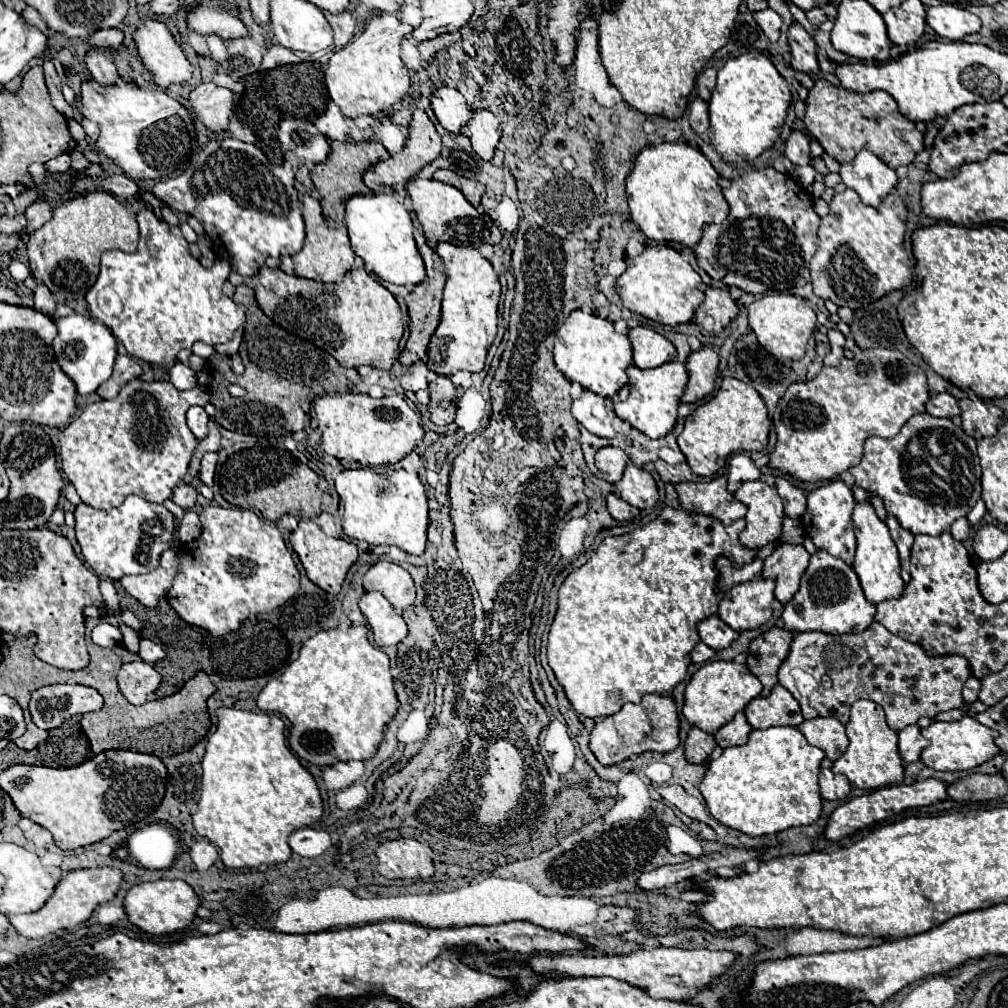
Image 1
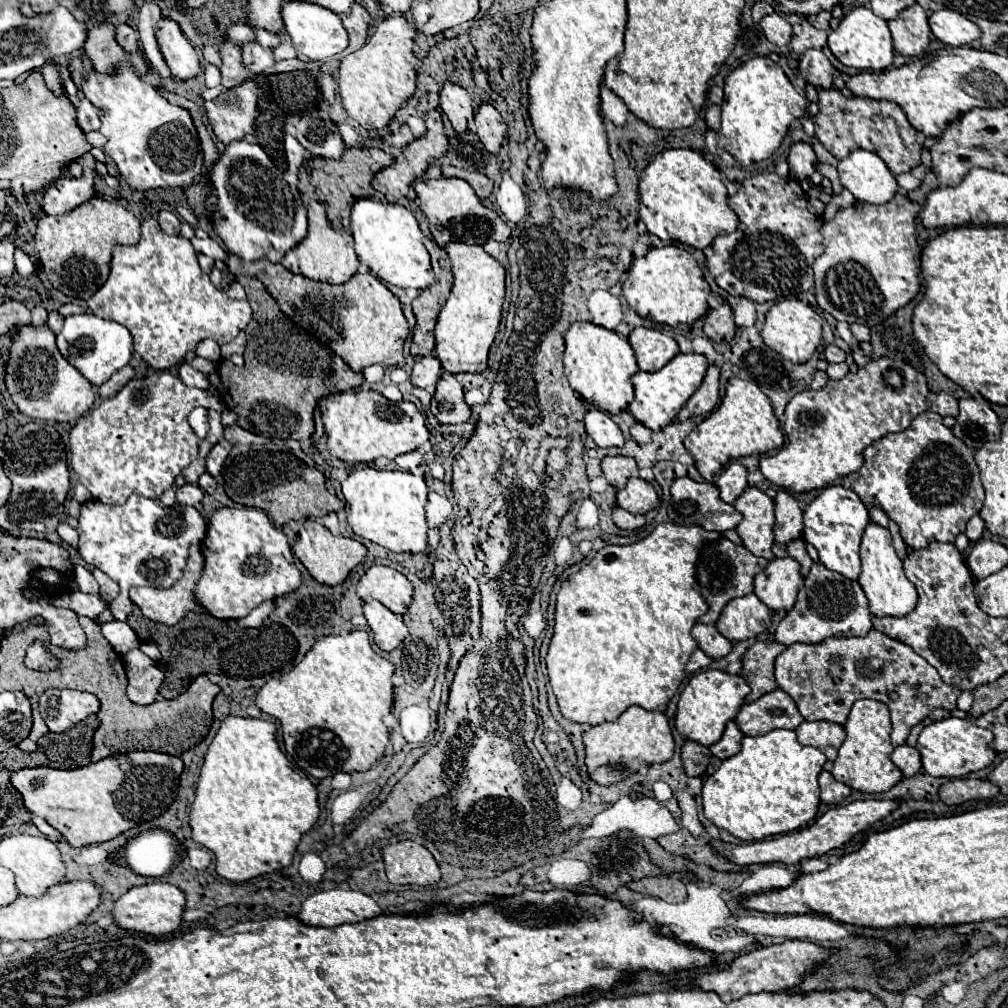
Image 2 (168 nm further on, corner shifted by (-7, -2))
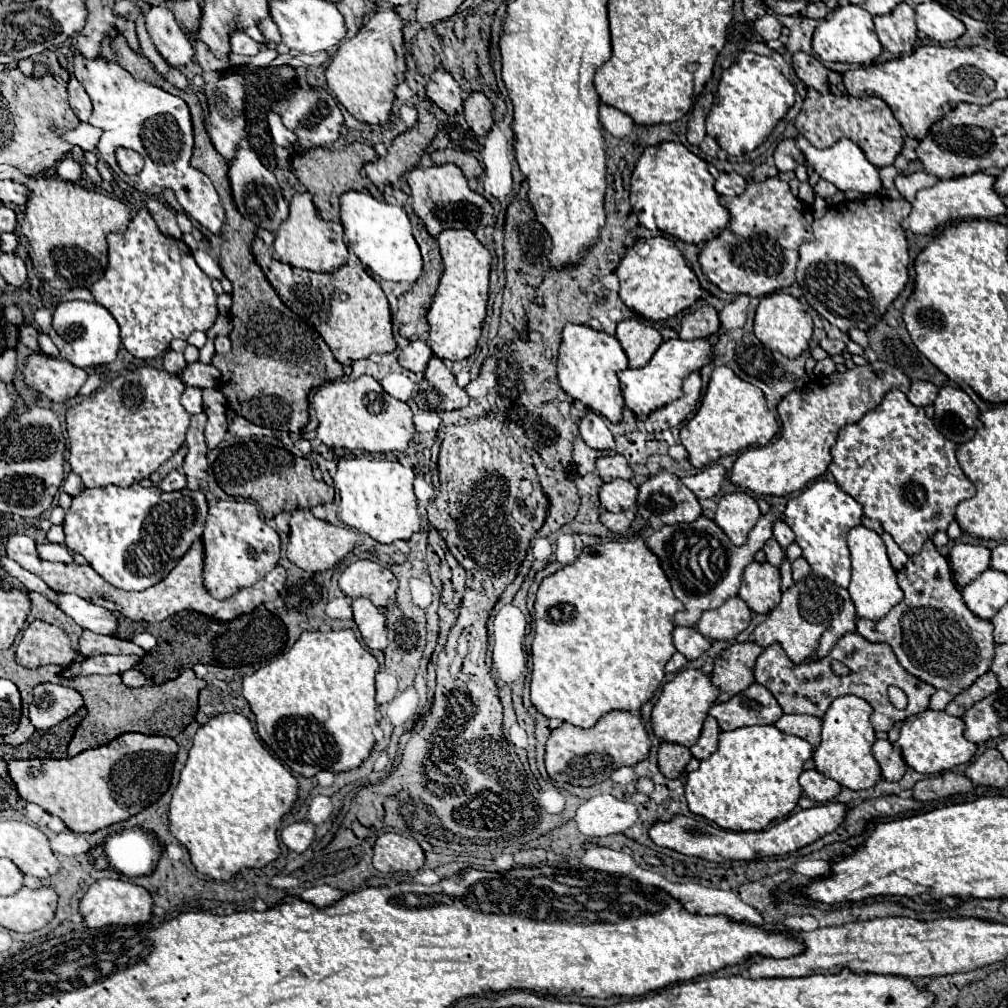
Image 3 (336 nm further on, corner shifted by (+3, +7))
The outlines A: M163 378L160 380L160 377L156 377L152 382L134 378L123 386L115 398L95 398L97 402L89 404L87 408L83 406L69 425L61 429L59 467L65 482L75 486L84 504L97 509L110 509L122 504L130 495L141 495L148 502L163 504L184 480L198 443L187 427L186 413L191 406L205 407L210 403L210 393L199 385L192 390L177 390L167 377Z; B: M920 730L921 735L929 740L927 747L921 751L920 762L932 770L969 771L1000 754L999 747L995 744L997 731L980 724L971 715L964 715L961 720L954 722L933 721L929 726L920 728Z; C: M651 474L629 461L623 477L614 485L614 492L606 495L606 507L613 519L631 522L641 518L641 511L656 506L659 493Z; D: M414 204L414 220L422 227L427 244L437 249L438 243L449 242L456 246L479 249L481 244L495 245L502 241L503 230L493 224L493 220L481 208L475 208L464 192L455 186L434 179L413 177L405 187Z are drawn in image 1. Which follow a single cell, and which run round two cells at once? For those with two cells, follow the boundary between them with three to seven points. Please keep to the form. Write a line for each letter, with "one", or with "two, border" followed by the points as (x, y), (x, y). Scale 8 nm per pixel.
A: one
B: one
C: two, border (613, 493), (627, 502), (640, 511)
D: one

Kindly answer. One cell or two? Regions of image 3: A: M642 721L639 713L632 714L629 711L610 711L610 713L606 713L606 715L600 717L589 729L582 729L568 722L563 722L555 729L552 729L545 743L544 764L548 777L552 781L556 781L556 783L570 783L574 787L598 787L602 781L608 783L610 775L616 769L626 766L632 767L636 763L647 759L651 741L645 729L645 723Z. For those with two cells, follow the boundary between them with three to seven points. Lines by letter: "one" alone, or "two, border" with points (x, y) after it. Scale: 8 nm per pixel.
A: one

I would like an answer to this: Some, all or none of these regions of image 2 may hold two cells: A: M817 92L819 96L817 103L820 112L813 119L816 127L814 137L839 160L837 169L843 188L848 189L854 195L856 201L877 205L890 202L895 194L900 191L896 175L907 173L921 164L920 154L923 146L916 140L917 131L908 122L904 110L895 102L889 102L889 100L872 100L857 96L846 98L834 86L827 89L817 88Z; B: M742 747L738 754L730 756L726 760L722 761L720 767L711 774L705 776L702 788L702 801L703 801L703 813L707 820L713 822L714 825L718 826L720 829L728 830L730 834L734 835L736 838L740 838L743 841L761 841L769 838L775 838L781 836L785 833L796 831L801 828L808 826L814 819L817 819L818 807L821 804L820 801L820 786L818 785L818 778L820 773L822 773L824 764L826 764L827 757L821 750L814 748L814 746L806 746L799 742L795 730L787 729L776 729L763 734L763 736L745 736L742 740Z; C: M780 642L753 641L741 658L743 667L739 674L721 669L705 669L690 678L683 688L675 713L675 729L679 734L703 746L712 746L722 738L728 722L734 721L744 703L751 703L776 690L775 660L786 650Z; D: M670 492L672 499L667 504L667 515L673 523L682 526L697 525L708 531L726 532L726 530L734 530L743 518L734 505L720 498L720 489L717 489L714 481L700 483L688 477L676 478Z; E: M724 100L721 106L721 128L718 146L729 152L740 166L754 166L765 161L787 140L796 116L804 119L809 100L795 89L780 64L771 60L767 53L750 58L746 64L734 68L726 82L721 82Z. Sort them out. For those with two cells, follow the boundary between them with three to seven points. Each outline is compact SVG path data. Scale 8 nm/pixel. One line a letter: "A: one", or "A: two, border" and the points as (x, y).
A: two, border (839, 161), (854, 149), (867, 149), (873, 151), (895, 175)
B: one
C: two, border (739, 673), (750, 688), (750, 691), (744, 698), (745, 702)
D: one
E: one

